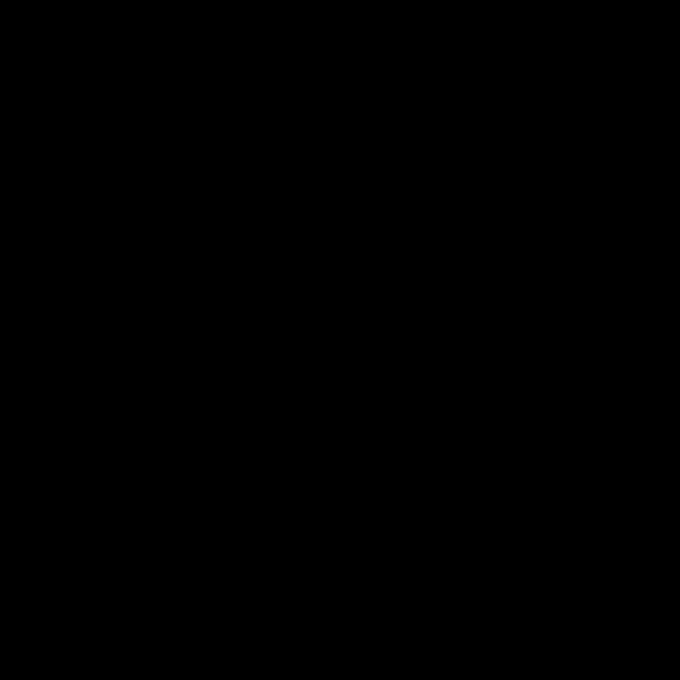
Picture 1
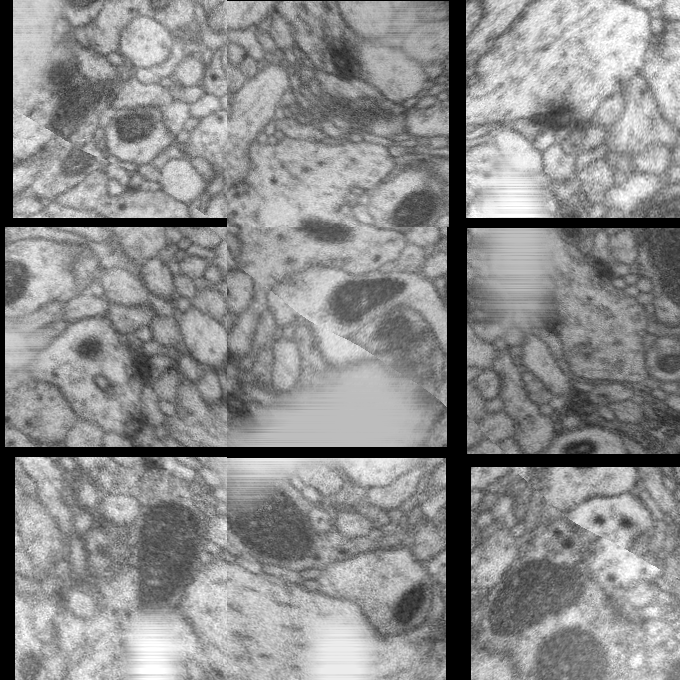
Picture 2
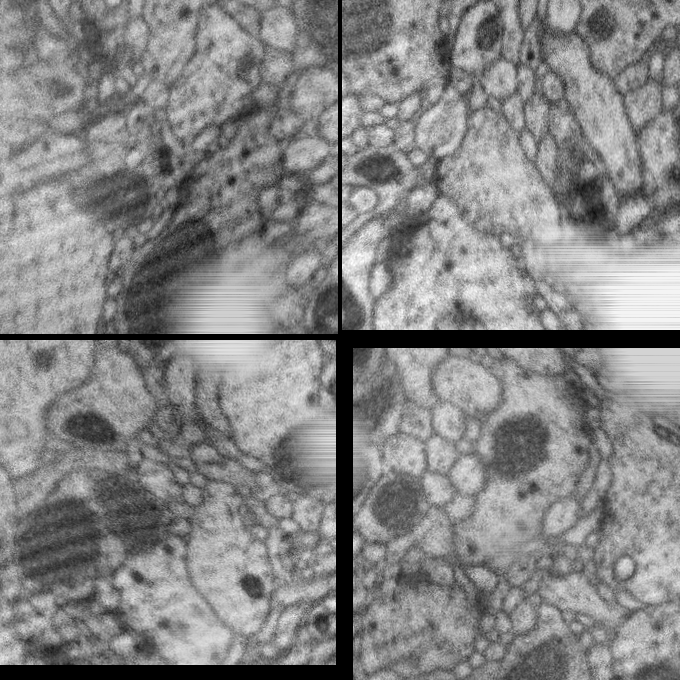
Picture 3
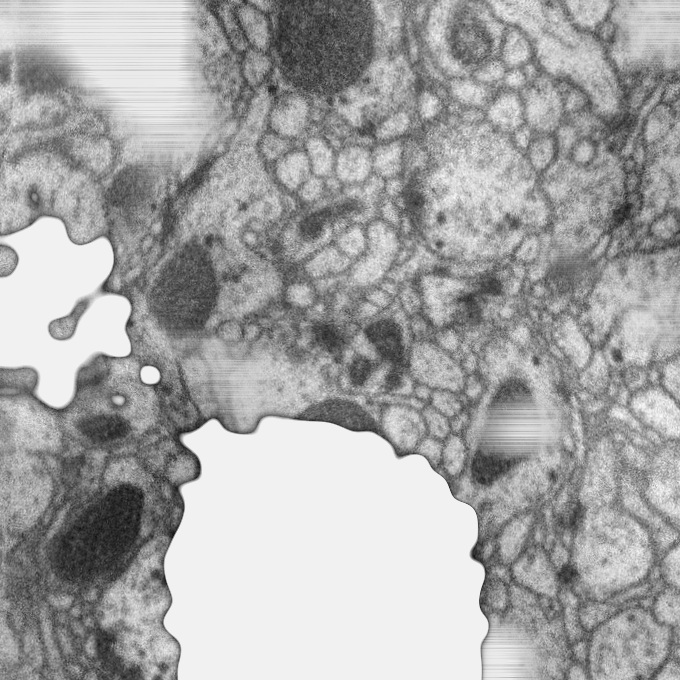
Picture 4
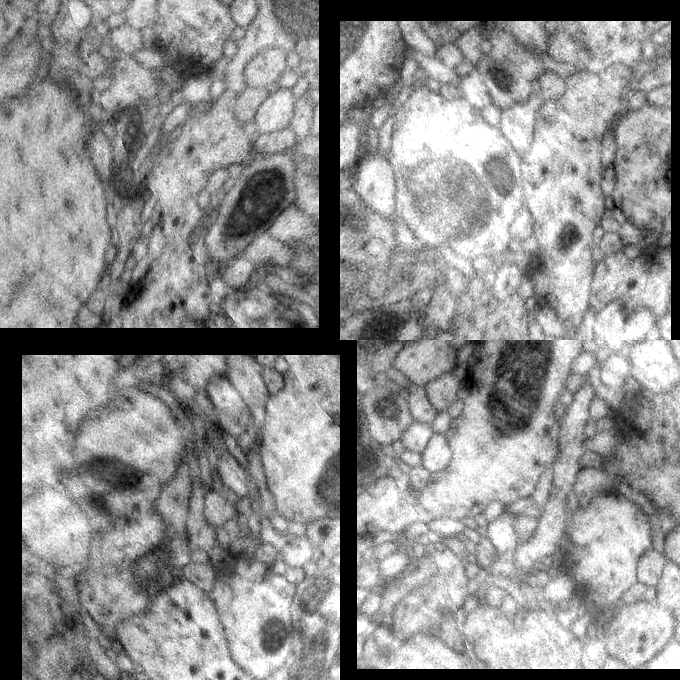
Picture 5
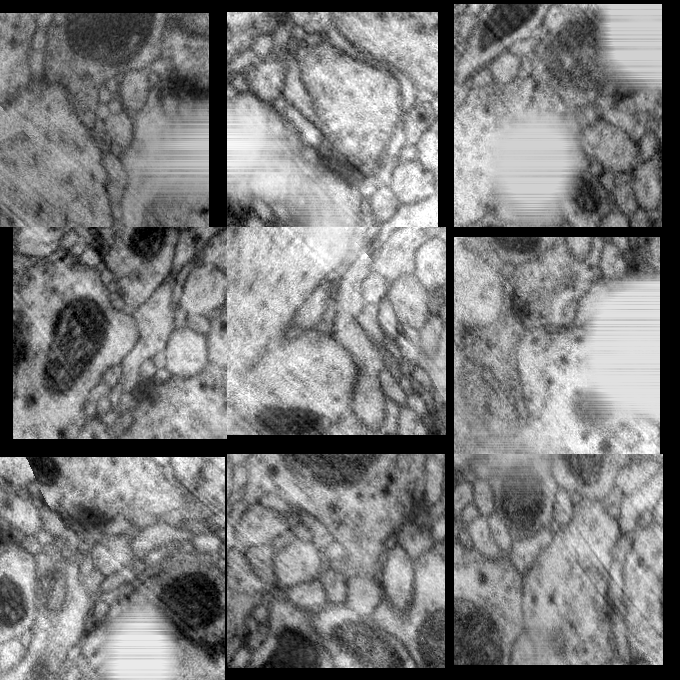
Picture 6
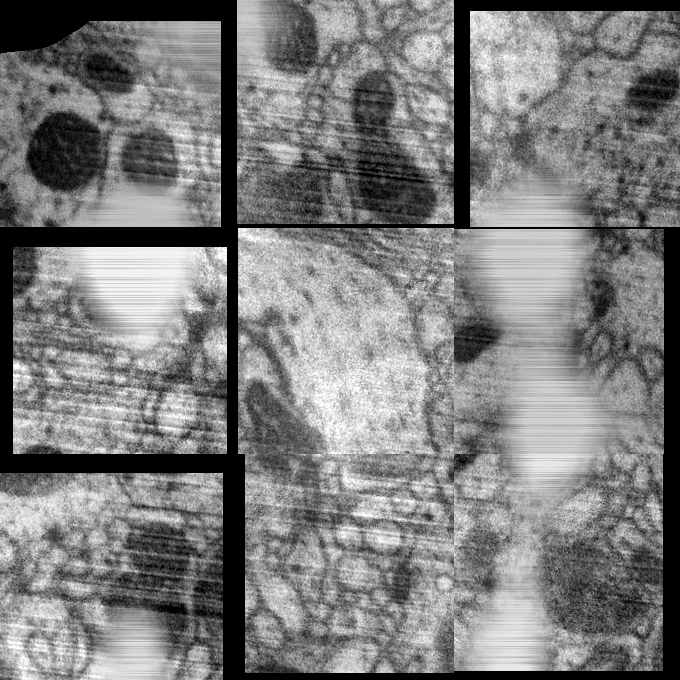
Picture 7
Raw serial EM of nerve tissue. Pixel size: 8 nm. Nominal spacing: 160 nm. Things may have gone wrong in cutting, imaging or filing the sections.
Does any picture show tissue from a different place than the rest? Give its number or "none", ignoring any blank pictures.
none

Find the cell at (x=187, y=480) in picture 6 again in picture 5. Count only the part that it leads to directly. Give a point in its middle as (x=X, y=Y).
(x=438, y=456)

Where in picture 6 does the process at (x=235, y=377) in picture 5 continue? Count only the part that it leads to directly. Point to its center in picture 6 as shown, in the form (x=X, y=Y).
(x=436, y=259)

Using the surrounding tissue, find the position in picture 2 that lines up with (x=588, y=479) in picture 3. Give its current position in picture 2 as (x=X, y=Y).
(x=507, y=144)

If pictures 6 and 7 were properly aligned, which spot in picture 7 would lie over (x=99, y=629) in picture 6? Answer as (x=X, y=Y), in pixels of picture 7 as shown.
(x=23, y=332)

